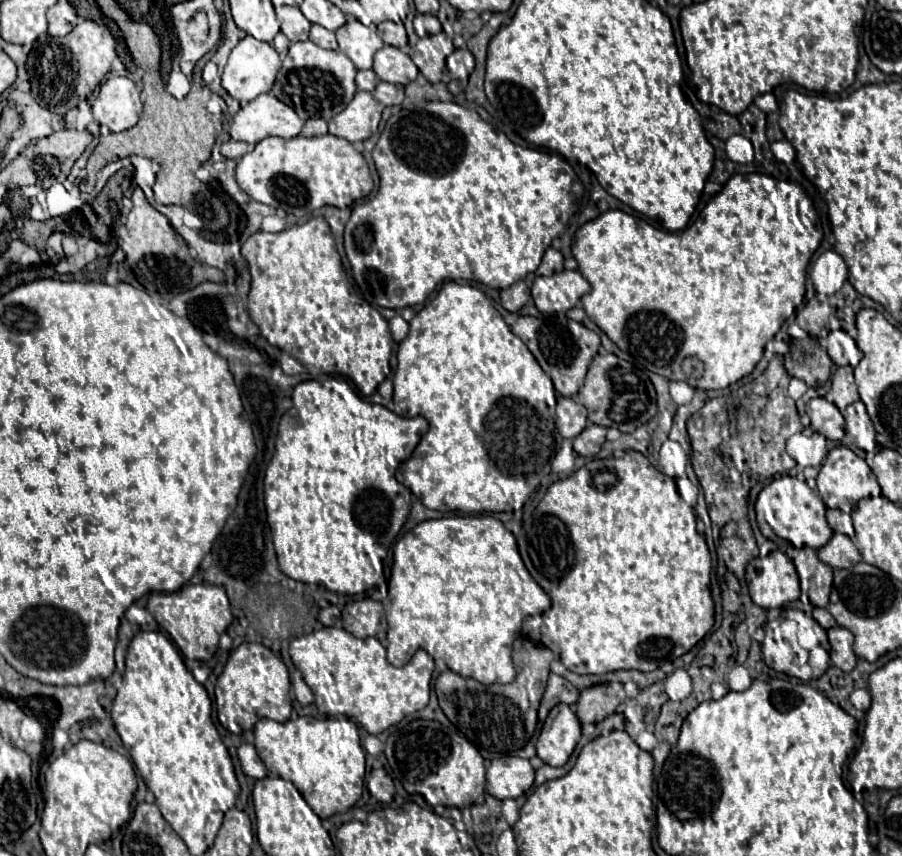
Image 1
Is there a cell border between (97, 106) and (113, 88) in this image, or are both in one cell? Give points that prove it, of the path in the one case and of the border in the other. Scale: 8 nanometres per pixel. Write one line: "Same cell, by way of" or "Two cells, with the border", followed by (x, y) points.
Same cell, by way of (107, 99)

